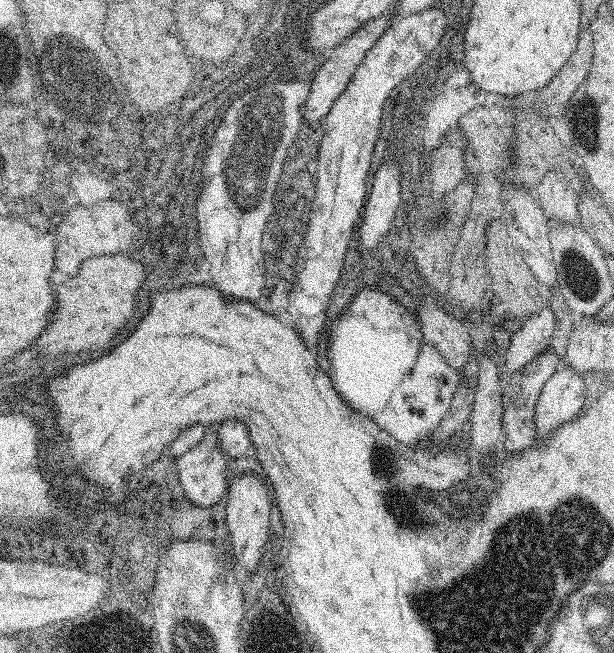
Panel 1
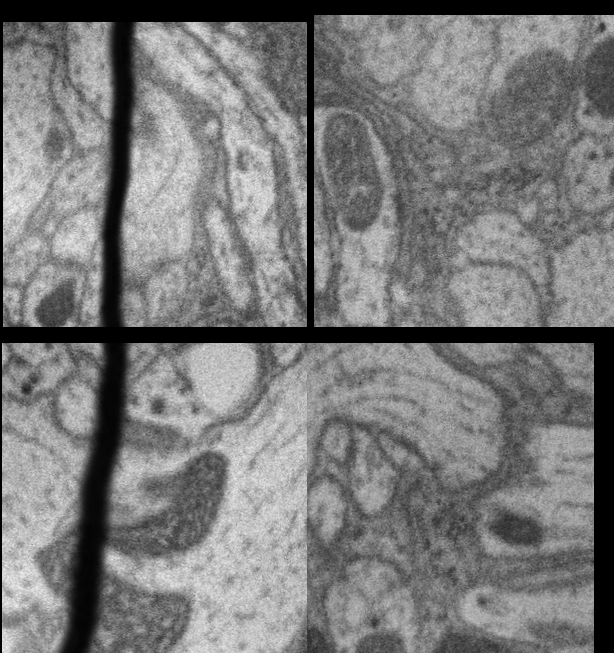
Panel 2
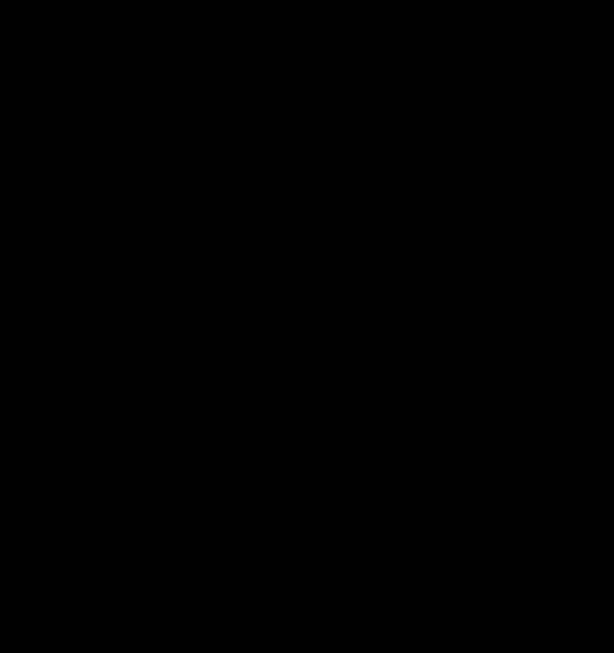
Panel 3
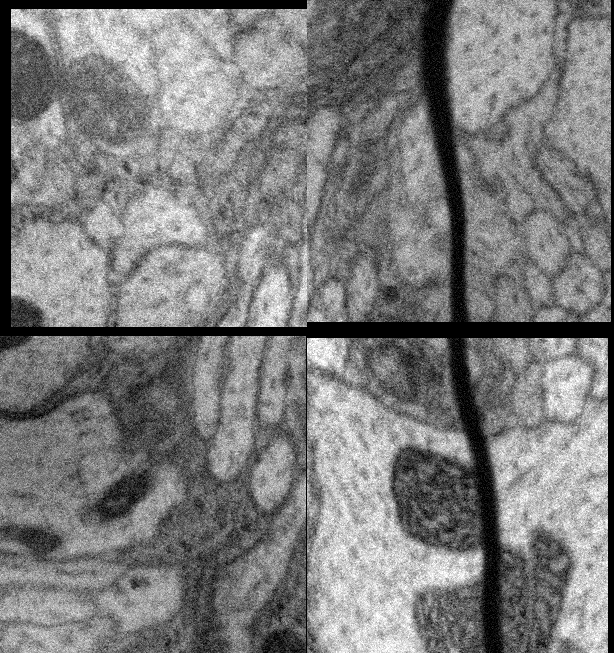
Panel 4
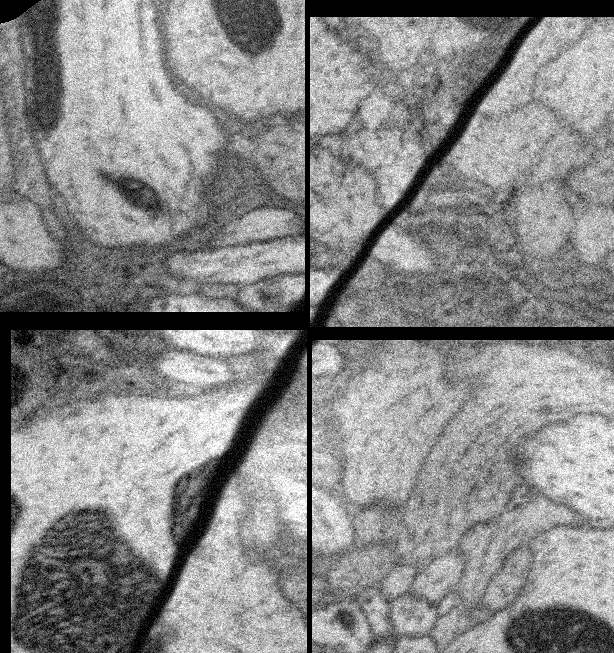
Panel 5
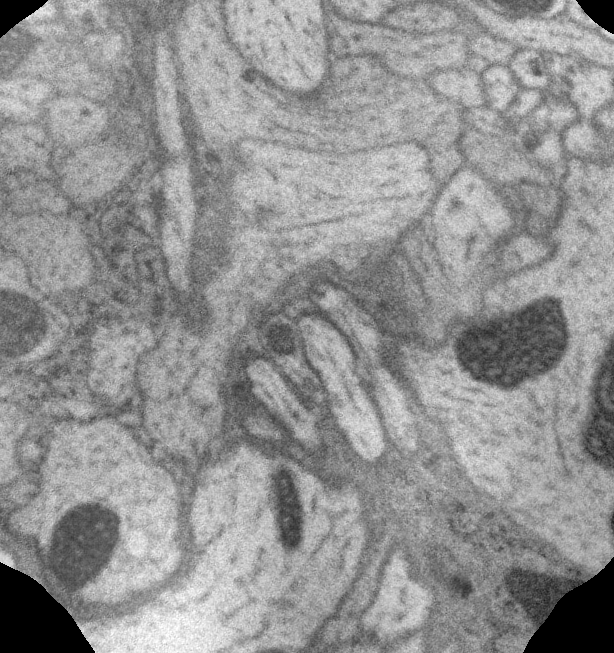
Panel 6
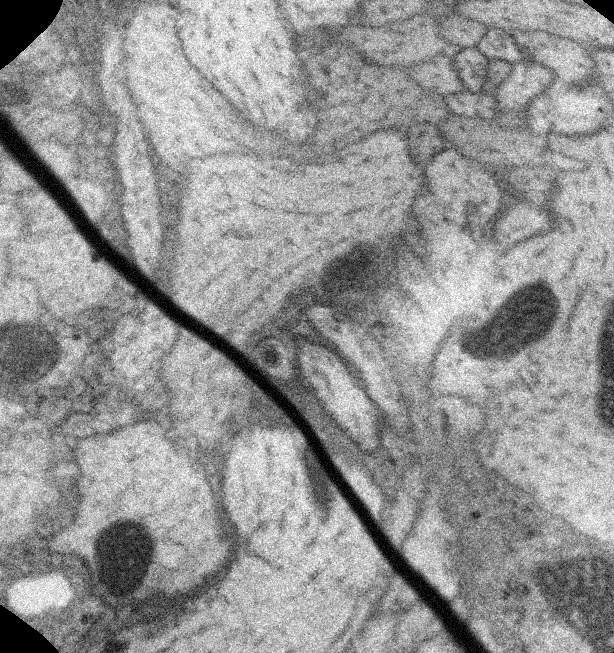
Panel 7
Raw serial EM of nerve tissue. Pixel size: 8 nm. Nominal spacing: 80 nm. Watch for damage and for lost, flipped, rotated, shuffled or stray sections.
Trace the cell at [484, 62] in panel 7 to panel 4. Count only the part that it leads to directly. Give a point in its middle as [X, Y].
[578, 290]

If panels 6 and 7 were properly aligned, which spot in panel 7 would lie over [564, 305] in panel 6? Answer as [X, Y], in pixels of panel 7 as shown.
[556, 277]

